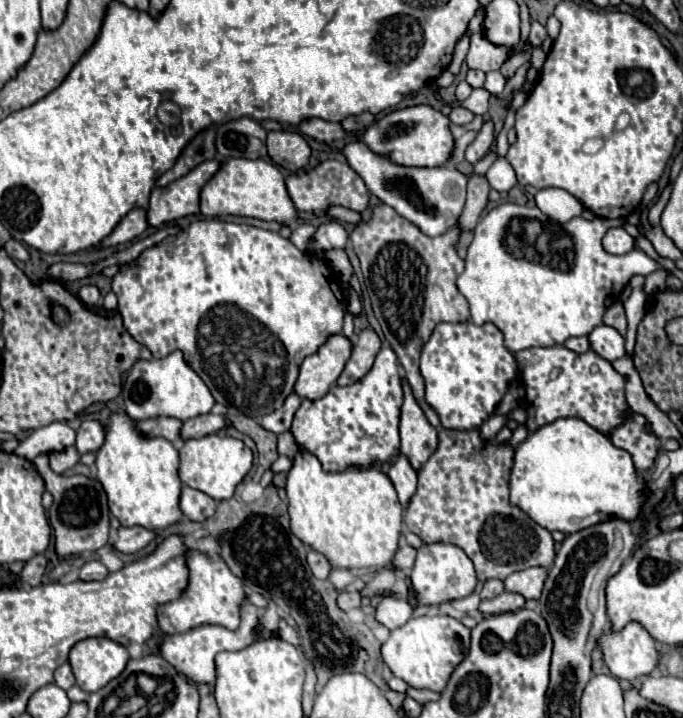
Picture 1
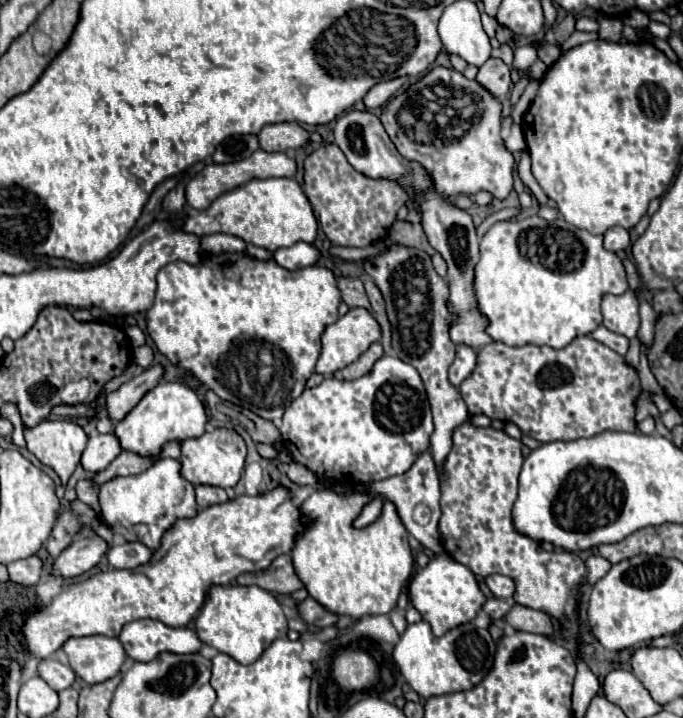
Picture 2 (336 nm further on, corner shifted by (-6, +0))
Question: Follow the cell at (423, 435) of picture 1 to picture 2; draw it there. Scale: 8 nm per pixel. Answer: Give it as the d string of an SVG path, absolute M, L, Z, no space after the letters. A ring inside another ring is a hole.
M429 452L421 454L413 466L401 474L401 476L391 476L387 480L381 482L373 482L369 492L379 492L383 496L387 496L387 500L391 500L397 508L397 514L401 518L401 522L405 524L407 532L411 536L415 536L425 548L429 548L435 554L443 552L443 540L439 534L439 518L441 518L441 508L439 508L439 498L441 498L441 490L439 490L439 470L431 458Z

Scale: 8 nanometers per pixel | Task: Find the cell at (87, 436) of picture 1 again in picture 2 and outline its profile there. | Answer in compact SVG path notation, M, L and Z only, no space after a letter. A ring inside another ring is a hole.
M149 366L147 370L143 370L139 376L131 378L129 382L121 384L117 390L107 394L107 414L111 416L113 422L123 420L129 410L151 390L155 388L155 384L159 384L159 380L163 378L163 366Z

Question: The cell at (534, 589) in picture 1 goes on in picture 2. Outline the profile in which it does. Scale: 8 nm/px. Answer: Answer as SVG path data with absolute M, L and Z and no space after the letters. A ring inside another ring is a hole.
M491 574L485 578L485 584L487 588L493 592L493 596L497 598L503 598L503 600L509 600L515 592L515 582L503 574Z

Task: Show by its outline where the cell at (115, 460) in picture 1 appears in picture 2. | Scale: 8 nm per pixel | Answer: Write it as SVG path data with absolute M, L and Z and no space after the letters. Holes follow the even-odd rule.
M163 458L137 476L119 476L105 482L99 492L101 518L105 524L125 540L143 542L147 548L157 550L161 546L161 536L175 524L175 520L197 516L195 486L187 482L179 470L179 460Z

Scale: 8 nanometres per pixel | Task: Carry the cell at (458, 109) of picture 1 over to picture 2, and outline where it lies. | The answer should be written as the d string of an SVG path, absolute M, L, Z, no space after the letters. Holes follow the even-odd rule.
M489 58L483 66L479 66L477 82L485 86L495 98L503 98L509 94L511 86L511 70L499 58Z

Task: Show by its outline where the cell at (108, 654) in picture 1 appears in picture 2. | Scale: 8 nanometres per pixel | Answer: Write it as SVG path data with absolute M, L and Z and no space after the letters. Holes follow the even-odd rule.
M83 636L69 638L63 644L71 668L87 684L97 684L113 678L125 662L125 650L117 638Z

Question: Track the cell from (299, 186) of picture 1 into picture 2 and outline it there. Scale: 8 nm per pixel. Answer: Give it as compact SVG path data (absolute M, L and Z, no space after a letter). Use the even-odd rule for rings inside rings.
M325 144L305 160L303 190L317 214L317 220L333 246L367 248L387 236L397 210L409 200L407 192L393 180L371 180L357 172L337 144Z

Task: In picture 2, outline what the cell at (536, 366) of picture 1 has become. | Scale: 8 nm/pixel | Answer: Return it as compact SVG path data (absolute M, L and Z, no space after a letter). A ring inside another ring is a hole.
M577 336L571 344L561 350L549 346L505 346L503 342L491 342L477 352L475 372L463 380L459 392L469 408L469 414L485 414L491 420L511 422L519 430L539 442L555 440L579 440L591 438L605 430L611 432L635 432L635 400L641 394L639 376L633 366L625 362L623 356L599 344L591 336Z

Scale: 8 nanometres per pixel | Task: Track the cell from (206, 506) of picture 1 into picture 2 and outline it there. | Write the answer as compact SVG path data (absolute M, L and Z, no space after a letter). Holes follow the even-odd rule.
M195 486L195 492L197 492L197 504L201 508L213 506L213 504L221 504L221 502L229 500L225 490L217 488L217 486Z

